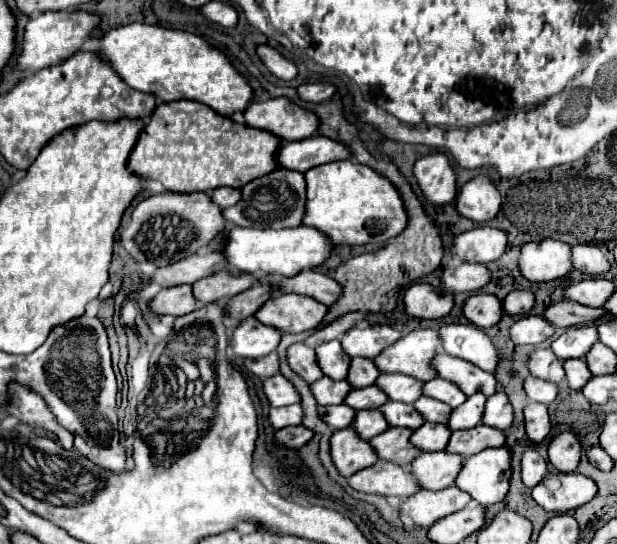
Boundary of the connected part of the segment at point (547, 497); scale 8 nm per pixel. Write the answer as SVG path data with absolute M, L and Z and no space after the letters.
M548 473L532 489L532 497L550 513L568 513L592 501L596 491L596 483L580 473Z

